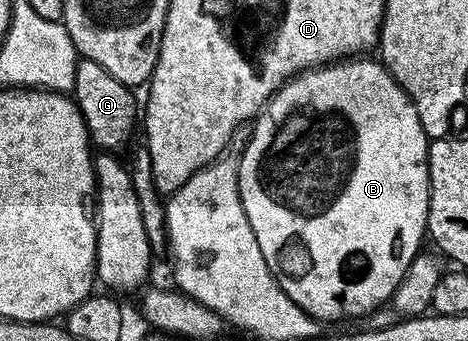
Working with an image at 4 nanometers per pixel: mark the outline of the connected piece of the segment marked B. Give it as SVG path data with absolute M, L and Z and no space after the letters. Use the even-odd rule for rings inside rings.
M334 60L317 68L307 68L291 77L278 87L276 93L266 103L264 109L253 119L254 131L242 150L242 159L236 162L236 189L238 200L252 224L252 232L264 252L264 260L278 281L278 286L306 314L322 324L342 322L345 318L358 318L369 315L371 311L391 301L394 290L401 284L406 269L423 249L422 238L427 237L426 217L430 207L430 168L428 165L427 127L418 114L414 103L402 91L398 81L386 71L381 61L350 62L354 60ZM329 130L338 130L342 134L354 137L354 150L334 150L338 138L329 134ZM269 170L283 170L286 174L295 174L295 178L270 178Z

